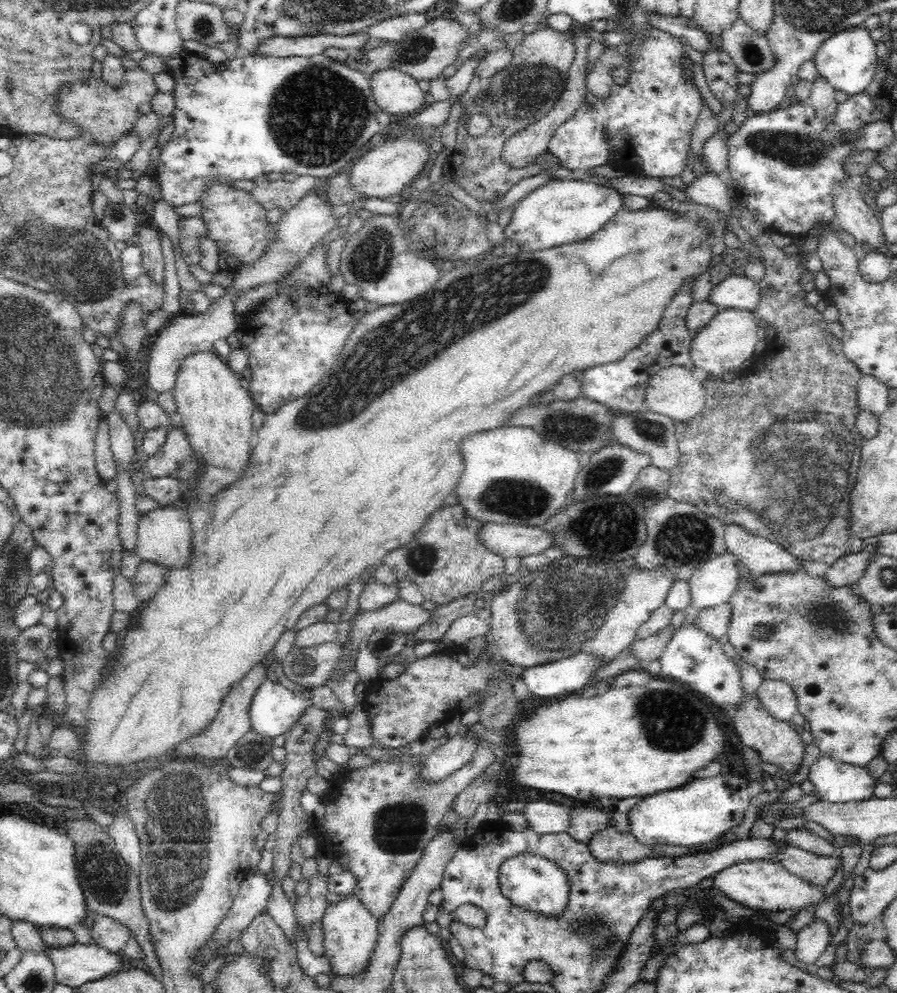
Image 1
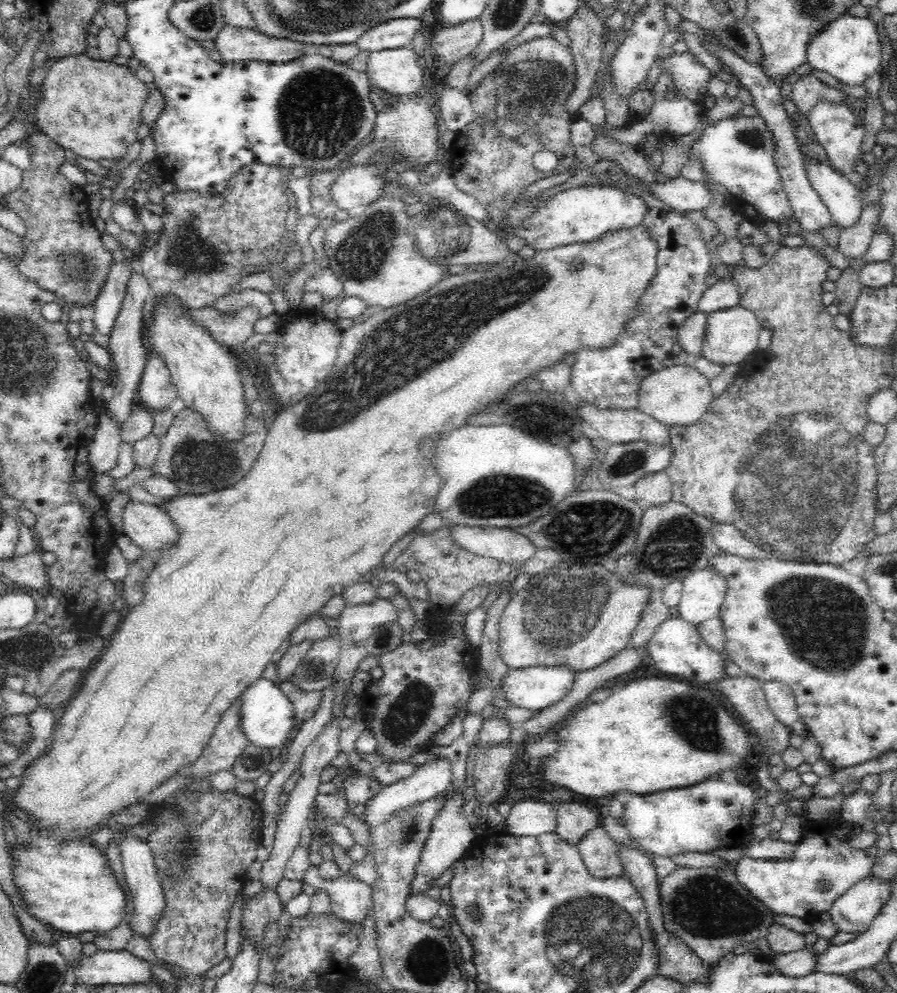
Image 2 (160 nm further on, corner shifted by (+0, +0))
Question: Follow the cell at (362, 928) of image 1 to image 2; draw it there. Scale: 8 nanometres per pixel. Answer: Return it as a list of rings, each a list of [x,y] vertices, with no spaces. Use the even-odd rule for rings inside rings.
[[[348,872],[335,880],[318,878],[315,882],[318,889],[325,890],[330,897],[330,913],[338,918],[339,922],[358,926],[360,932],[361,922],[370,905],[370,886],[358,880],[358,877],[348,875]]]

